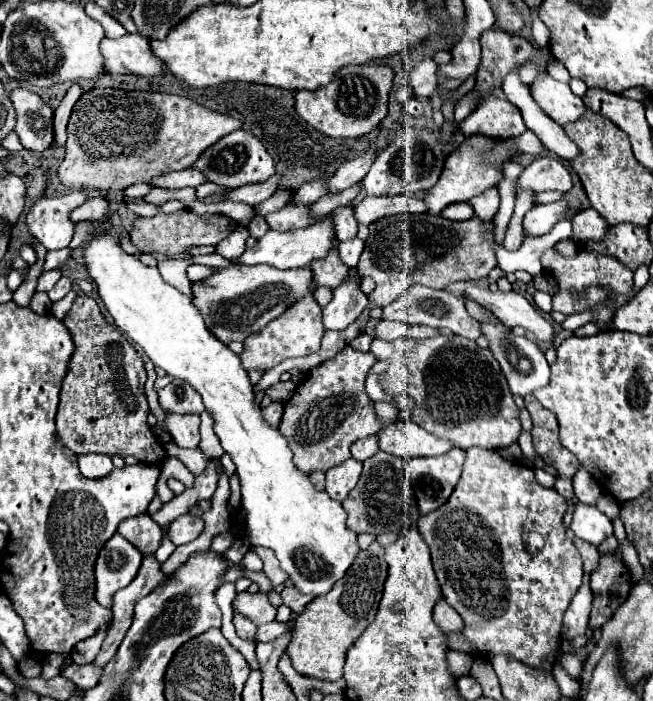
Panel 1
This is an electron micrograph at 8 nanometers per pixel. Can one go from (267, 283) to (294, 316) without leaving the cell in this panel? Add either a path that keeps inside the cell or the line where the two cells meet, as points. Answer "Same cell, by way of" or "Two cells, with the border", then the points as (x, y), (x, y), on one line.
Two cells, with the border (244, 341), (244, 338), (260, 331), (268, 322), (278, 318), (290, 306), (295, 306), (298, 302), (303, 301), (305, 297), (312, 294)

